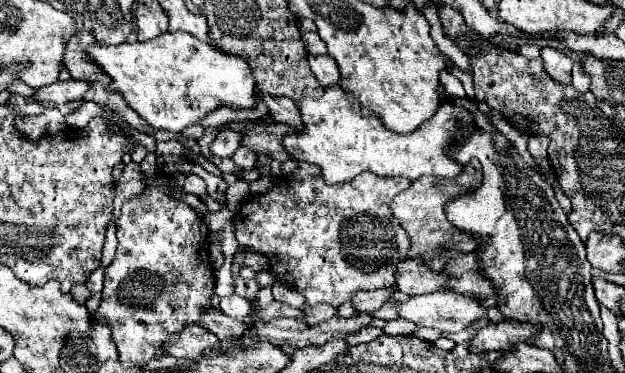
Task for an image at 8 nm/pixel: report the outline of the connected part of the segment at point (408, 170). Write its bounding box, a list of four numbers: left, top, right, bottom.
[281,86,477,184]

